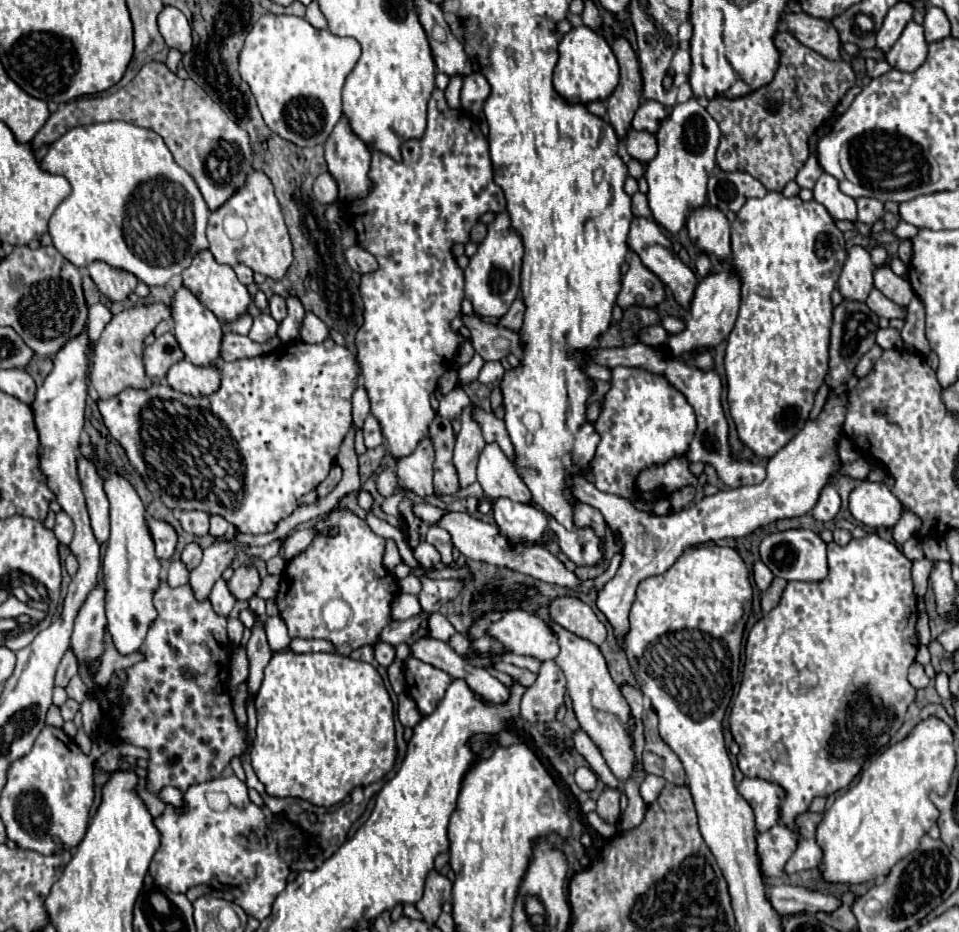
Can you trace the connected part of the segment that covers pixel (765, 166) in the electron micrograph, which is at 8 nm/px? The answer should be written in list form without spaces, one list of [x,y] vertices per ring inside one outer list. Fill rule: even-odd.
[[[780,30],[776,34],[776,46],[780,50],[780,68],[774,76],[774,80],[756,92],[736,98],[736,100],[724,100],[714,98],[708,104],[708,114],[720,124],[720,146],[716,152],[716,160],[722,172],[746,172],[754,178],[758,178],[768,190],[782,192],[782,188],[796,178],[796,172],[804,166],[804,162],[810,156],[808,140],[810,136],[832,116],[836,104],[842,100],[842,96],[856,84],[856,74],[852,66],[844,60],[830,62],[816,54],[814,50],[800,44],[788,30]]]

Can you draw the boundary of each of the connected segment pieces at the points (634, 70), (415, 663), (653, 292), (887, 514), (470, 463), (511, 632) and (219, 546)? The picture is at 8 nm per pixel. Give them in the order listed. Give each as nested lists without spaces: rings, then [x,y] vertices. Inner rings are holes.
[[[614,34],[612,50],[620,64],[620,82],[614,88],[614,92],[606,98],[606,108],[610,124],[622,138],[630,130],[630,118],[634,116],[634,110],[638,110],[640,106],[642,80],[638,70],[638,56],[624,36]]]
[[[416,656],[406,660],[406,688],[424,716],[434,712],[452,680],[454,678],[448,672],[434,668]]]
[[[632,252],[628,272],[622,276],[620,282],[620,294],[618,294],[618,306],[628,308],[632,304],[642,304],[648,308],[656,308],[664,300],[664,284],[660,278],[650,272],[638,254]]]
[[[862,480],[862,484],[850,492],[850,512],[854,520],[864,524],[866,528],[888,528],[890,530],[892,526],[896,526],[896,522],[902,516],[902,504],[884,482]]]
[[[472,404],[462,410],[460,422],[462,422],[462,430],[458,434],[454,448],[454,466],[458,470],[460,486],[466,488],[476,482],[476,464],[486,442],[482,438],[482,430],[478,422],[472,416]]]
[[[504,610],[500,620],[490,622],[486,634],[496,638],[508,652],[532,656],[540,662],[558,654],[558,642],[550,626],[526,610]]]
[[[220,538],[208,548],[204,548],[202,562],[190,572],[190,586],[196,598],[208,598],[214,582],[232,564],[232,560],[234,560],[234,542]]]

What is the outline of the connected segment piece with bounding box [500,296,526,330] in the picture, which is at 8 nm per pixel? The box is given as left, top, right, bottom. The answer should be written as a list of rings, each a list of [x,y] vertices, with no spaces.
[[[518,296],[518,298],[512,302],[508,314],[500,320],[500,326],[512,328],[512,330],[520,330],[520,328],[522,328],[522,320],[524,320],[524,310],[526,310],[524,300],[522,300],[522,296]]]

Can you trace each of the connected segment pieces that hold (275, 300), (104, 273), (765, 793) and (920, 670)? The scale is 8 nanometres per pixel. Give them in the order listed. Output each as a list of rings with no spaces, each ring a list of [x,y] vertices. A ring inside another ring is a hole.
[[[274,294],[270,300],[268,300],[268,308],[270,308],[270,314],[276,322],[282,322],[286,318],[286,302],[282,296]]]
[[[100,260],[92,262],[88,266],[88,272],[90,272],[92,280],[96,282],[98,290],[116,302],[122,302],[124,298],[128,298],[128,294],[134,292],[136,284],[138,284],[138,278],[134,274],[130,274],[126,270],[112,268],[110,264],[100,262]]]
[[[744,778],[738,786],[740,796],[750,804],[756,816],[756,832],[766,832],[774,824],[778,824],[780,818],[780,800],[782,800],[782,788],[774,786],[760,778]]]
[[[914,662],[914,664],[910,666],[908,680],[910,680],[910,684],[912,684],[914,688],[926,688],[928,682],[930,682],[930,678],[928,678],[926,672],[924,672],[924,666],[918,664],[918,662]]]

